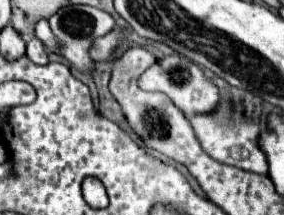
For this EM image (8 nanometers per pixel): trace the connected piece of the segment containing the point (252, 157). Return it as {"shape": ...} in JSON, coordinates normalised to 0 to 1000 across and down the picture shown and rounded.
{"shape":[[[775,488],[768,516],[754,516],[746,535],[697,535],[669,553],[697,656],[711,665],[718,702],[775,758],[803,758],[817,777],[845,777],[859,795],[887,795],[908,814],[937,814],[944,805],[937,721],[908,684],[908,628],[915,628],[923,572],[901,553],[880,553],[880,591],[866,591],[866,609],[831,609],[845,591],[845,553],[803,544],[803,507],[810,507],[803,488]]]}

